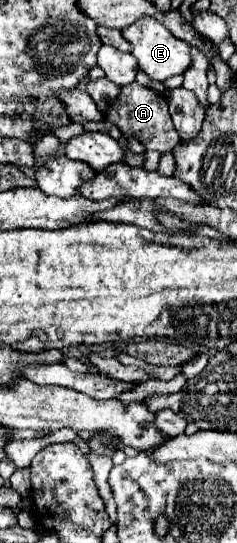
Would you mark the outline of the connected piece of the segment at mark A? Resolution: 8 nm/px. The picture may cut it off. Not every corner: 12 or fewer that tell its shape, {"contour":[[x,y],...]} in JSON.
{"contour":[[122,87],[106,119],[146,149],[180,141],[160,93]]}

